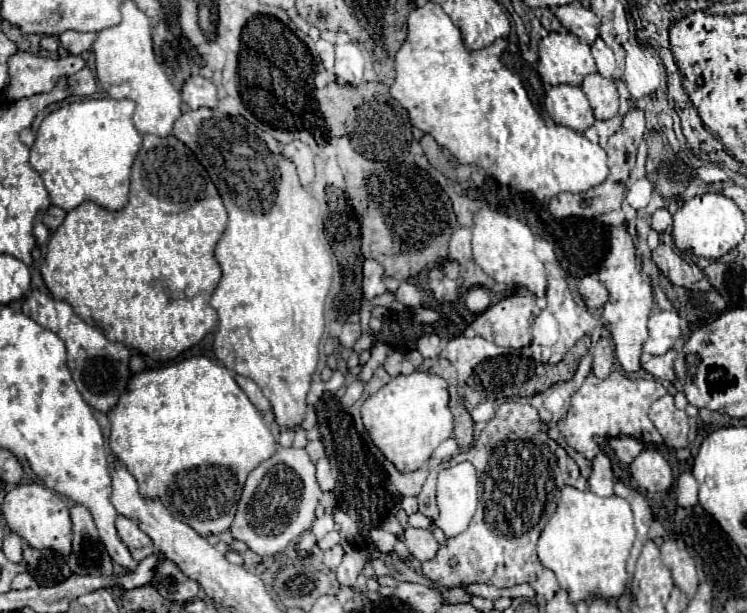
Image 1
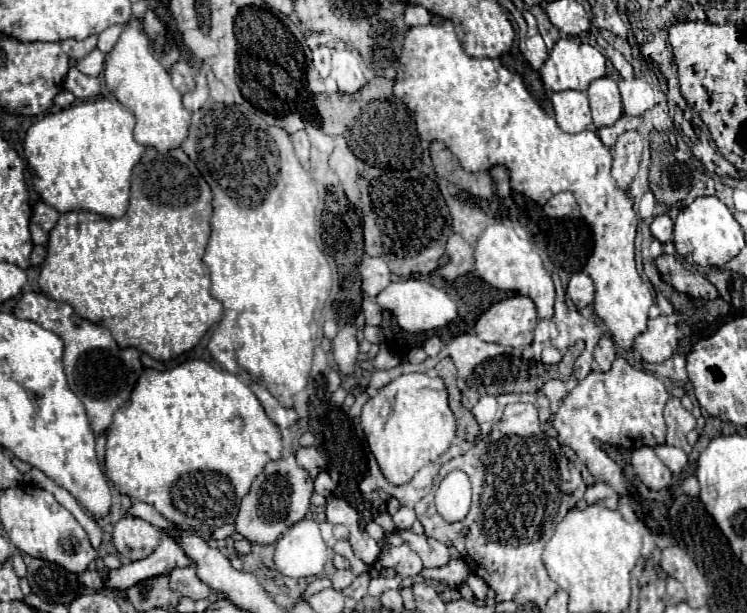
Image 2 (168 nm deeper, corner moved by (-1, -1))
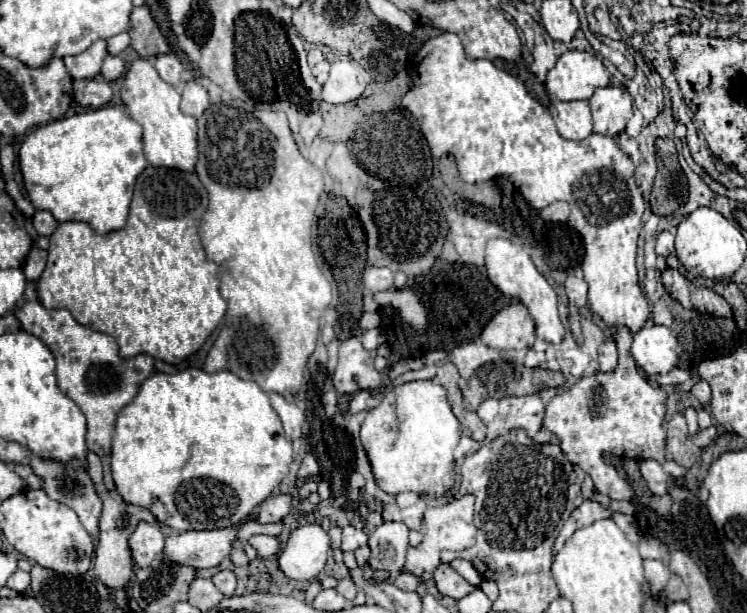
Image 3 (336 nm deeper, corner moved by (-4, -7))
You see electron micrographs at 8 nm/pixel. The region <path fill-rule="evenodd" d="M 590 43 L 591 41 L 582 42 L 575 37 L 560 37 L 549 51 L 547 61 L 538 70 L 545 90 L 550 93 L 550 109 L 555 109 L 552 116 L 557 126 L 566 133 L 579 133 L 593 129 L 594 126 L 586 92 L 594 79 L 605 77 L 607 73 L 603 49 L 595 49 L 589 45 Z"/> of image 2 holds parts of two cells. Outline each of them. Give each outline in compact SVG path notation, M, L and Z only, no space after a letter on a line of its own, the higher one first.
M562 36L557 40L549 51L547 61L538 70L545 90L549 93L567 90L587 92L594 79L607 76L603 49L595 49L590 43L591 41L582 42L579 38L568 36Z
M579 90L552 92L549 95L557 126L566 133L579 133L593 129L593 118L588 94Z

